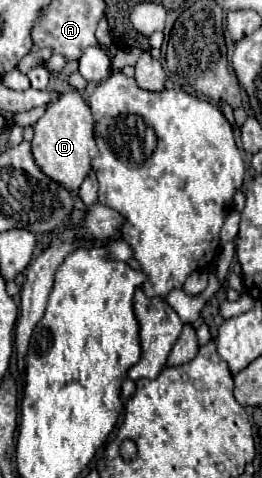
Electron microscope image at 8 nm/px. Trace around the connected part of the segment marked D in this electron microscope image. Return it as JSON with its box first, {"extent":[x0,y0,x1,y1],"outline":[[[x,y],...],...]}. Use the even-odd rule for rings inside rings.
{"extent":[31,91,99,191],"outline":[[[69,91],[61,95],[55,103],[51,103],[45,115],[35,123],[35,137],[31,141],[33,157],[41,171],[49,175],[53,181],[65,185],[71,191],[81,187],[83,179],[91,169],[91,159],[99,155],[95,145],[95,119],[89,111],[87,101],[79,91]]]}

